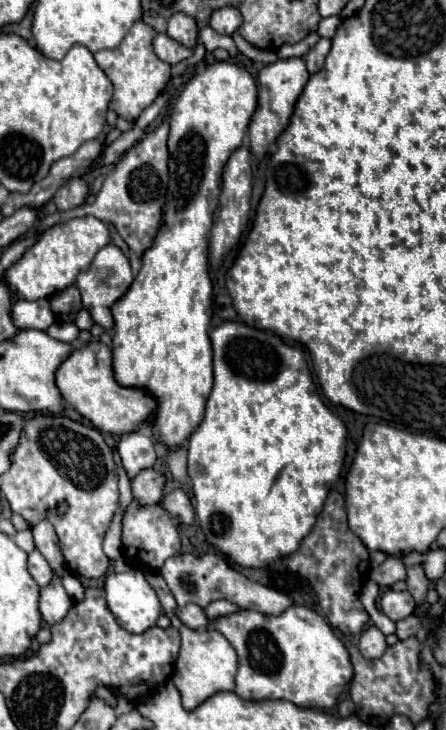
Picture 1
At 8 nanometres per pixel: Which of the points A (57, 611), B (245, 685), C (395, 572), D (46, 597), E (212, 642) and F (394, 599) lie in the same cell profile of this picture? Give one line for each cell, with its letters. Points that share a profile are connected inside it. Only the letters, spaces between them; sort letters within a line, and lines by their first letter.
A D
B
C
E
F

